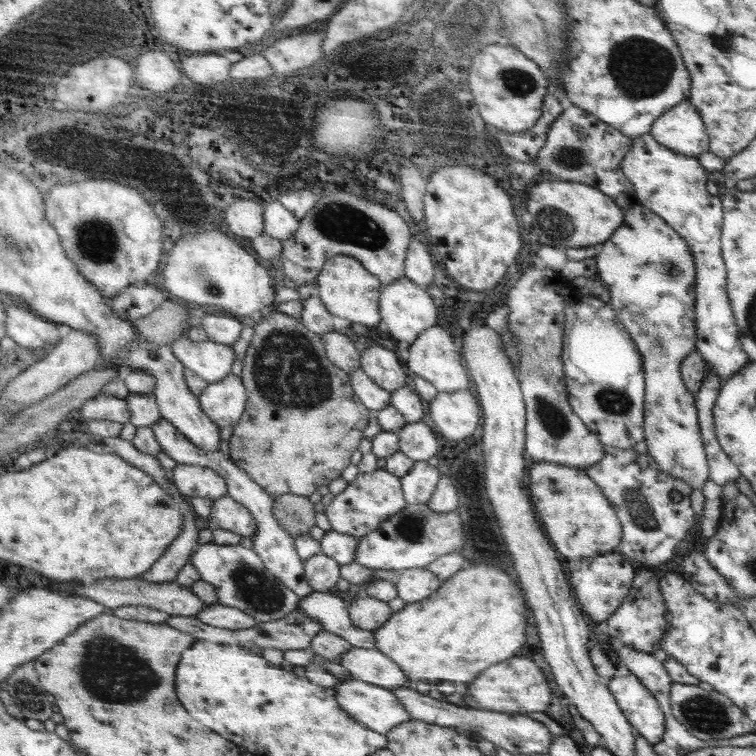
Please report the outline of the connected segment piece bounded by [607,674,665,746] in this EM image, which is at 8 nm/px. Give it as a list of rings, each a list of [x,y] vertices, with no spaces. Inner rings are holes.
[[[633,674],[613,676],[607,682],[607,690],[613,694],[633,732],[641,734],[651,746],[663,738],[665,720],[659,702],[639,684]]]

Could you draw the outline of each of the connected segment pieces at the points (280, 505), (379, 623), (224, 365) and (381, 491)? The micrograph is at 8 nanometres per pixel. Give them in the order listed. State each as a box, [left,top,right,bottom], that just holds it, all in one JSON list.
[[275,494,315,538],[349,596,393,632],[171,336,235,384],[325,470,407,542]]

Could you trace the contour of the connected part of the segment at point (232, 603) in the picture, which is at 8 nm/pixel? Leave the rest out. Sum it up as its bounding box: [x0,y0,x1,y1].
[191,542,301,622]

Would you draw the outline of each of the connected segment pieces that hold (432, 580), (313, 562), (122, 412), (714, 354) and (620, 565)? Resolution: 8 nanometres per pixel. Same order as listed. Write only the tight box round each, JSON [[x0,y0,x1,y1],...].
[[395,568,443,604],[305,554,341,594],[81,396,135,424],[621,134,749,382],[565,550,637,624]]

